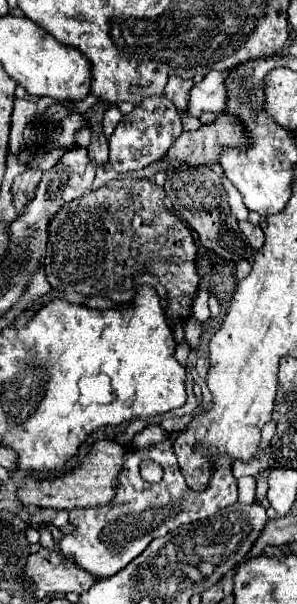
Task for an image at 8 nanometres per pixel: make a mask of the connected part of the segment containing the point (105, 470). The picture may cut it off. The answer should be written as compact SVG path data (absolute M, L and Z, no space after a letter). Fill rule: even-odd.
M104 439L92 445L92 451L86 455L84 463L74 469L72 473L60 479L26 479L18 489L18 499L22 505L34 505L40 509L54 509L54 511L70 511L76 507L102 507L108 505L116 495L116 481L124 465L124 447L116 441Z

